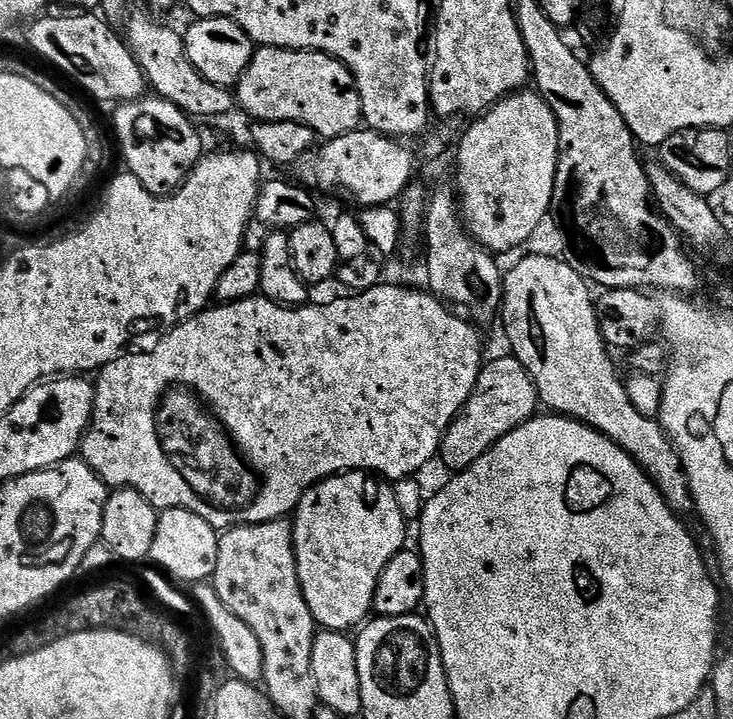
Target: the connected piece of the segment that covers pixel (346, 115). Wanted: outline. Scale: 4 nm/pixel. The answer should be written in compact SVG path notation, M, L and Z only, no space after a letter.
M257 47L252 53L252 60L236 83L234 100L253 121L269 120L270 122L298 122L311 128L320 138L341 136L355 132L362 124L362 106L358 86L350 70L341 60L335 60L324 52L309 52L294 48Z

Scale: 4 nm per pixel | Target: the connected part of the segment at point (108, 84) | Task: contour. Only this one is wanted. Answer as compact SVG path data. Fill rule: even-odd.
M41 15L36 18L41 20L33 19L27 25L29 46L58 71L65 72L74 83L81 84L96 100L127 102L141 99L149 91L148 80L142 66L138 66L128 51L125 37L117 29L116 33L112 29L115 27L103 15L68 15L72 16Z

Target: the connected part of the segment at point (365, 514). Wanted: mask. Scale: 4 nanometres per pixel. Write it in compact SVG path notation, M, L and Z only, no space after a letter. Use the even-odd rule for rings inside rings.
M363 470L330 476L301 498L294 513L292 541L296 547L300 589L306 598L306 606L310 606L310 614L321 629L347 633L352 630L348 628L355 629L369 619L378 578L382 570L386 570L390 558L405 547L404 527L406 521L395 501L393 485Z

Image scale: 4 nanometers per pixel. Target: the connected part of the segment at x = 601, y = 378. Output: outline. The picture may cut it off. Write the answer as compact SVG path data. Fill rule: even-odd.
M524 256L512 269L507 269L502 280L504 298L502 301L502 324L508 335L508 344L511 355L515 356L530 374L536 387L539 403L544 404L549 413L568 416L572 420L581 420L594 430L598 430L606 438L610 438L638 466L655 482L656 489L664 496L665 502L677 514L691 513L694 505L692 495L688 489L688 479L684 473L682 462L678 458L676 449L668 439L659 419L648 419L634 408L630 402L625 381L620 381L612 360L608 357L610 348L604 343L599 330L599 319L596 317L596 303L589 281L583 280L563 258L557 256Z

